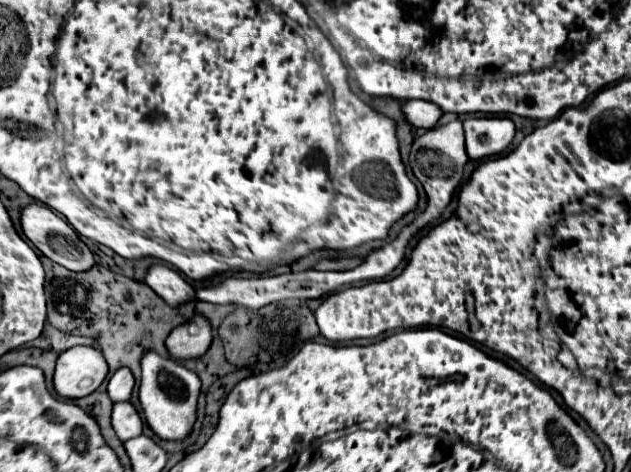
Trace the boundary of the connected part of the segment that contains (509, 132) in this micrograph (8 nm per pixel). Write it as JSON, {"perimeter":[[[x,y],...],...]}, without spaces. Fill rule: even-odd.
{"perimeter":[[[473,117],[463,121],[463,129],[467,155],[471,159],[499,155],[515,137],[515,123],[509,117]]]}

